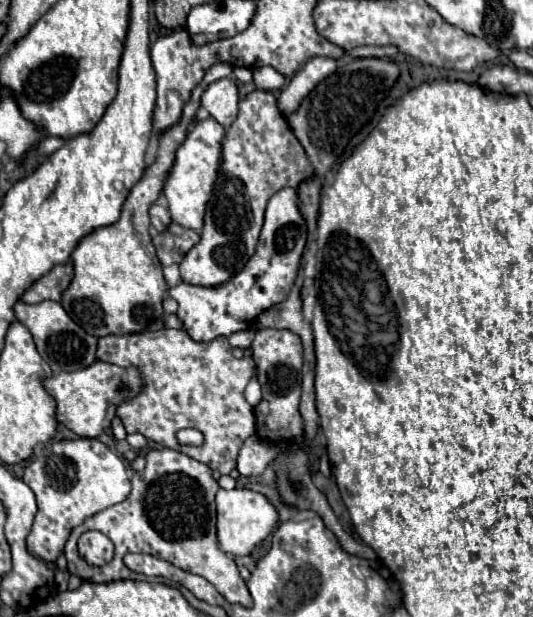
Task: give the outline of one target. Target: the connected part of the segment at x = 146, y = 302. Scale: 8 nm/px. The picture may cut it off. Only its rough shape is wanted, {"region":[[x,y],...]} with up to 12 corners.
{"region":[[213,64],[159,140],[121,218],[75,248],[63,308],[91,336],[163,324],[167,290],[149,233]]}

